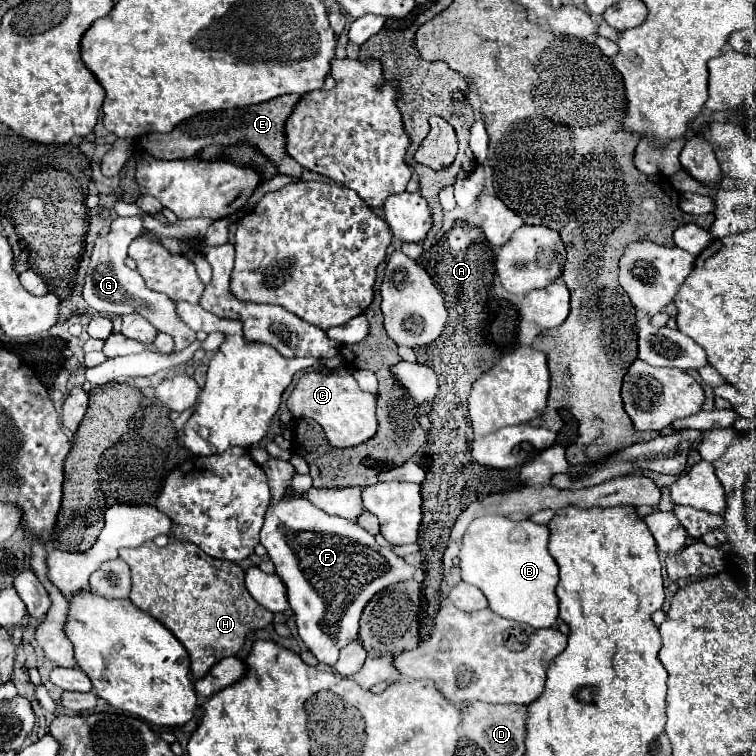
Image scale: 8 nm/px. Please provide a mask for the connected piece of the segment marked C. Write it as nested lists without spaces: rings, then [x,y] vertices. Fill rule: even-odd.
[[[345,368],[333,370],[333,374],[319,374],[319,372],[305,372],[295,390],[287,400],[287,408],[295,418],[313,418],[327,434],[327,440],[335,448],[357,446],[377,432],[377,394],[367,394],[357,386],[357,380]]]

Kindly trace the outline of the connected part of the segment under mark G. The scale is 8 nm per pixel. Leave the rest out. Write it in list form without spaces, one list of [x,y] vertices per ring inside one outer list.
[[[127,216],[127,218],[115,218],[111,222],[111,232],[105,236],[99,236],[91,254],[91,262],[89,262],[89,270],[87,270],[87,278],[83,284],[83,298],[85,302],[101,312],[101,314],[113,314],[113,316],[125,316],[131,312],[139,312],[141,316],[145,316],[157,330],[167,332],[175,338],[175,348],[183,350],[189,344],[195,342],[195,331],[189,326],[185,326],[177,314],[175,314],[175,304],[173,300],[167,298],[167,294],[149,290],[141,278],[141,274],[137,270],[131,270],[125,266],[125,258],[127,258],[127,248],[129,242],[135,240],[143,230],[143,220],[141,216]]]

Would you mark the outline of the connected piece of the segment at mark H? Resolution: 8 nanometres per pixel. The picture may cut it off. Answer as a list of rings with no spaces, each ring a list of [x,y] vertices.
[[[149,540],[137,548],[121,548],[119,556],[131,568],[131,602],[177,636],[189,652],[195,680],[203,678],[219,660],[237,654],[251,632],[273,622],[273,612],[259,606],[247,592],[239,564],[209,558],[191,542],[171,540],[159,548]]]

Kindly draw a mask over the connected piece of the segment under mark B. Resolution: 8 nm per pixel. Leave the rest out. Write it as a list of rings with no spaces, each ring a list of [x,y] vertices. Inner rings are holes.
[[[497,514],[481,516],[469,524],[463,536],[459,552],[461,578],[485,594],[495,614],[533,628],[551,628],[559,616],[559,598],[555,594],[559,566],[549,554],[547,544],[547,526],[539,526],[531,520],[513,522]]]

